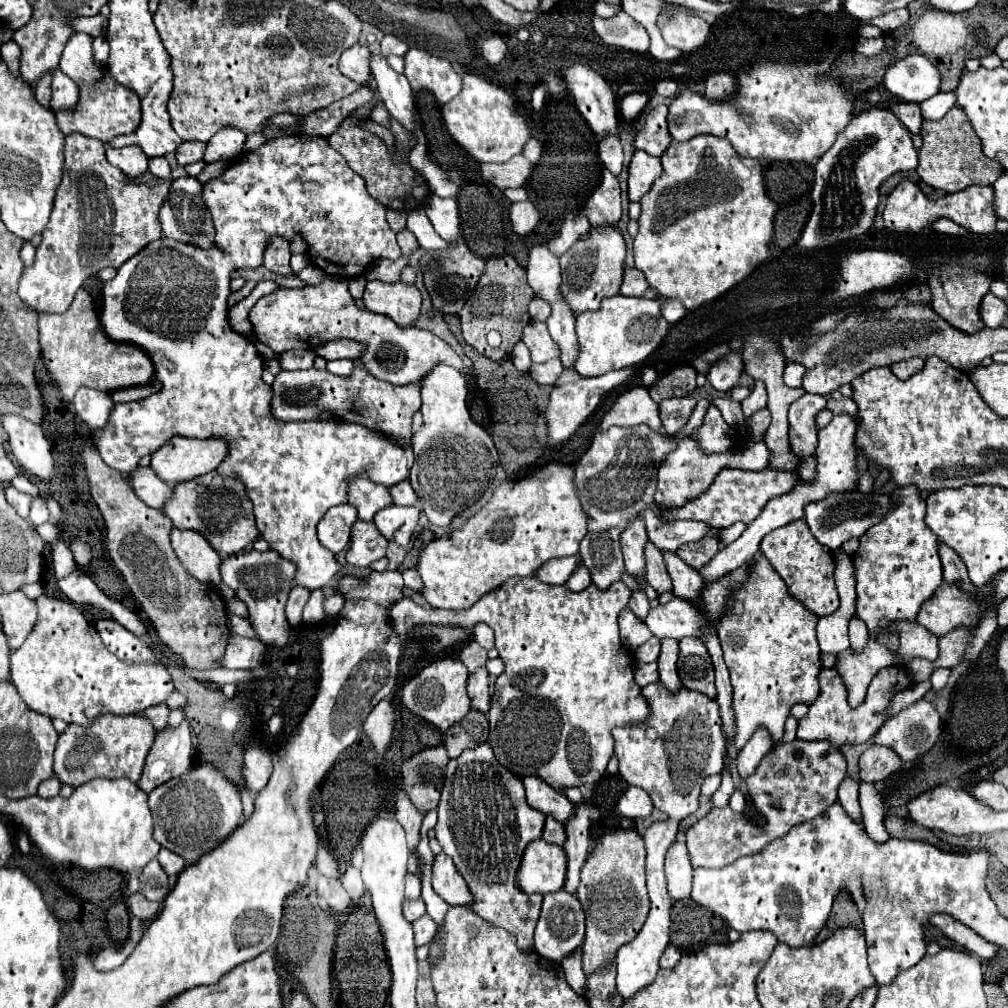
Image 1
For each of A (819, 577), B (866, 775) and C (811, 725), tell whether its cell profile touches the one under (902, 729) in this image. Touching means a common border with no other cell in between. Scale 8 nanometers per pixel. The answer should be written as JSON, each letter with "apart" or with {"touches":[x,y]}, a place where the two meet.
{"A":"apart","B":{"touches":[890,747]},"C":{"touches":[878,730]}}

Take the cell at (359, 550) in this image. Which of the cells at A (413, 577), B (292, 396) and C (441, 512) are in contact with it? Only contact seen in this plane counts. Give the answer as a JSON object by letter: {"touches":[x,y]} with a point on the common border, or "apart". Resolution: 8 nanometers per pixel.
{"A":"apart","B":"apart","C":"apart"}

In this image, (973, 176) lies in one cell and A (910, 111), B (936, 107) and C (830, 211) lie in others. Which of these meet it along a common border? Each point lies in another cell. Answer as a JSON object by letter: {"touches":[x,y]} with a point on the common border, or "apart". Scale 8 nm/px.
{"A":{"touches":[920,126]},"B":{"touches":[941,117]},"C":{"touches":[918,160]}}

